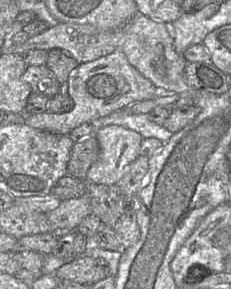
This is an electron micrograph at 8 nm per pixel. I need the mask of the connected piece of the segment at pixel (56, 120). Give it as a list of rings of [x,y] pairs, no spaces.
[[[121,49],[96,60],[79,64],[68,78],[67,91],[74,101],[74,108],[71,111],[24,114],[23,123],[52,134],[69,135],[73,129],[83,123],[92,123],[128,108],[135,102],[151,100],[157,96],[157,87],[129,63]]]

